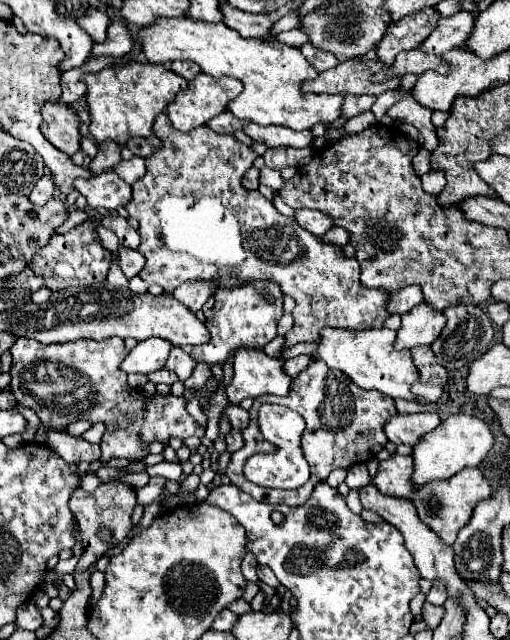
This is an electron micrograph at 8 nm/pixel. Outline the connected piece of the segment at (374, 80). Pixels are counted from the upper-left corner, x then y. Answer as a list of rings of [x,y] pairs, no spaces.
[[[356,58],[340,62],[336,68],[320,72],[318,78],[302,82],[302,92],[316,94],[382,94],[398,86],[398,76],[388,76],[380,62],[360,62]]]

